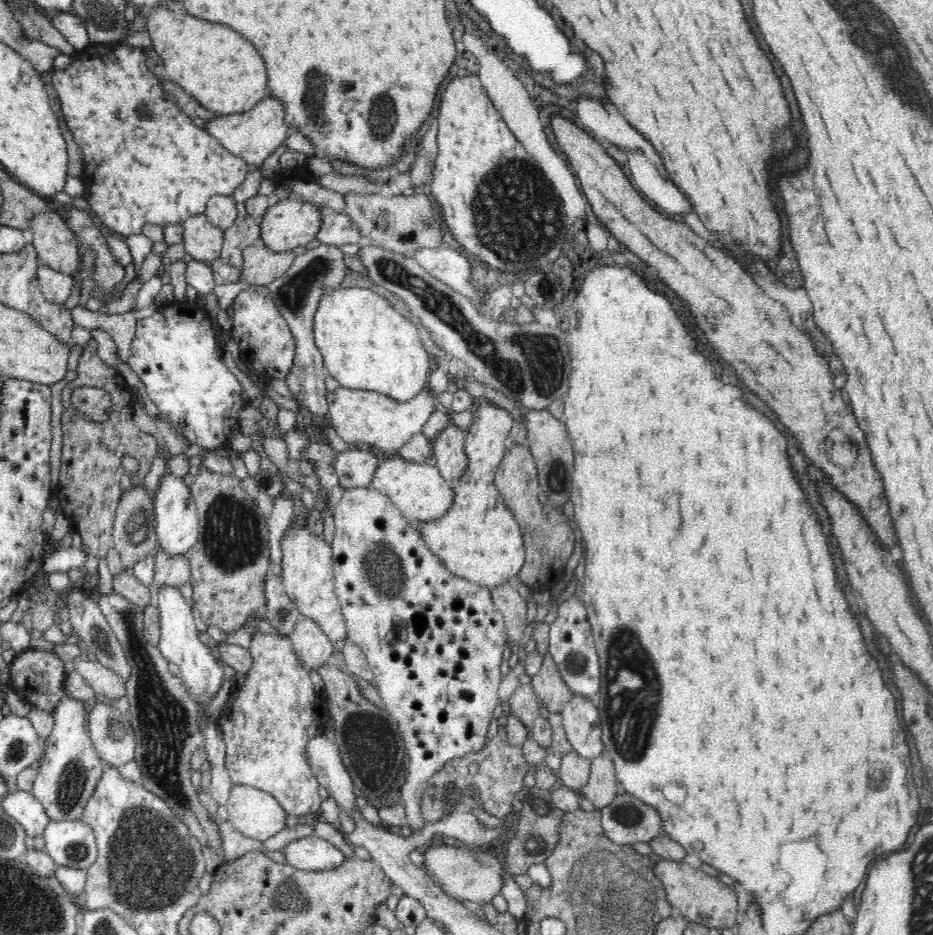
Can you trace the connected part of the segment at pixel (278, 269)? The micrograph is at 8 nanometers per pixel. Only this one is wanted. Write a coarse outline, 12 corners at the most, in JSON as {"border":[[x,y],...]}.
{"border":[[260,243],[242,250],[240,282],[266,287],[292,266],[293,251]]}

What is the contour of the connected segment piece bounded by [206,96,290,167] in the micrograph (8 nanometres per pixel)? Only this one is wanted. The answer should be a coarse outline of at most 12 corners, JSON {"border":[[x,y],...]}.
{"border":[[284,103],[218,115],[206,131],[260,167],[286,140]]}

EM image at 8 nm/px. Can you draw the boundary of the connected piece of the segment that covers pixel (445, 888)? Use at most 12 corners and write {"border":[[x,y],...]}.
{"border":[[454,843],[423,854],[422,870],[457,900],[501,894],[494,852]]}

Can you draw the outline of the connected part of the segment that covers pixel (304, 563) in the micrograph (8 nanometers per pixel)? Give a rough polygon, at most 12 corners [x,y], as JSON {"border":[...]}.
{"border":[[312,527],[281,539],[281,580],[302,617],[347,639],[333,550]]}

